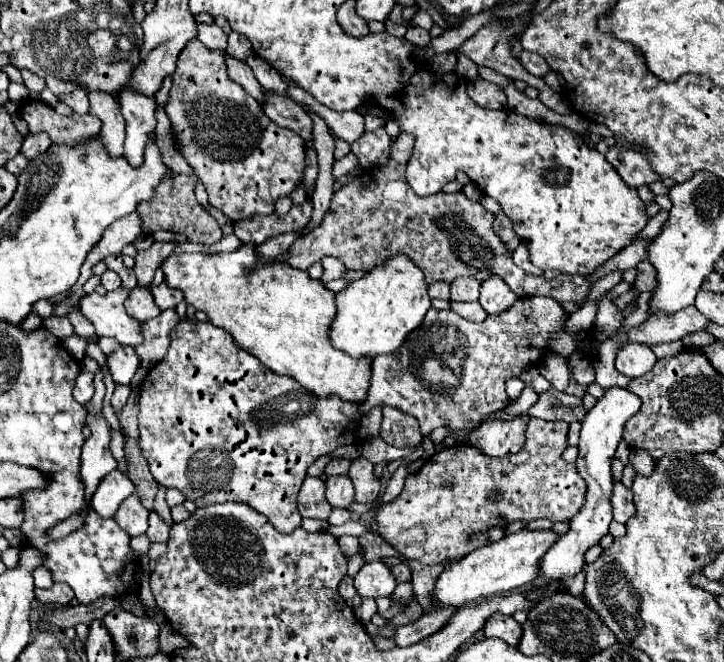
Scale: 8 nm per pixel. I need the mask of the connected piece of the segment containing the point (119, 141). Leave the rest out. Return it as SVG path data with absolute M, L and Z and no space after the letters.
M96 91L94 95L90 95L90 113L100 117L102 121L102 129L100 129L100 139L106 145L110 155L122 155L122 147L124 147L124 117L120 113L120 103L114 103L114 95L106 95L106 91Z

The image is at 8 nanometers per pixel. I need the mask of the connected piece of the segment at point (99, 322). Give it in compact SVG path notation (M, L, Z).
M122 287L100 297L98 293L84 295L80 309L84 317L96 327L98 337L112 337L120 345L142 343L142 323L130 317L124 309L126 293Z

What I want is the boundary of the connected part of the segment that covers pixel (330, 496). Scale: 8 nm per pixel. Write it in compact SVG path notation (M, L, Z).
M348 475L326 479L326 499L332 507L350 507L354 501L354 485Z

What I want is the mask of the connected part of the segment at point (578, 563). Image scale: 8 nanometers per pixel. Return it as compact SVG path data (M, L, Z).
M610 387L604 391L604 395L596 401L596 405L586 413L586 419L582 423L580 431L580 457L578 457L578 473L588 483L588 495L586 505L580 509L580 513L570 521L570 531L562 535L544 555L540 561L540 577L544 581L562 581L564 577L574 577L582 571L586 565L584 553L596 545L606 533L608 525L612 521L612 507L610 507L610 493L612 493L612 473L610 473L610 459L622 439L624 423L638 411L640 399L638 395L630 393L624 387Z

